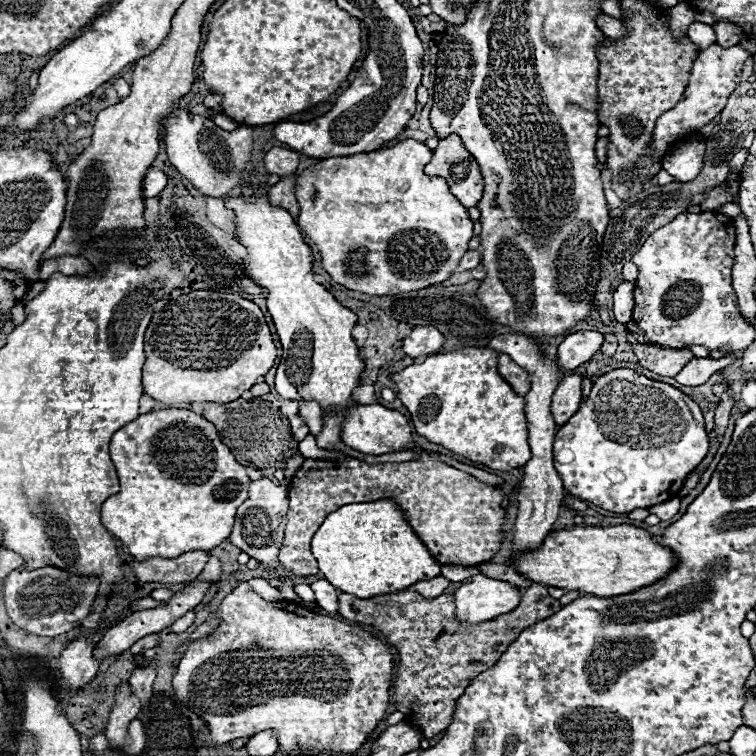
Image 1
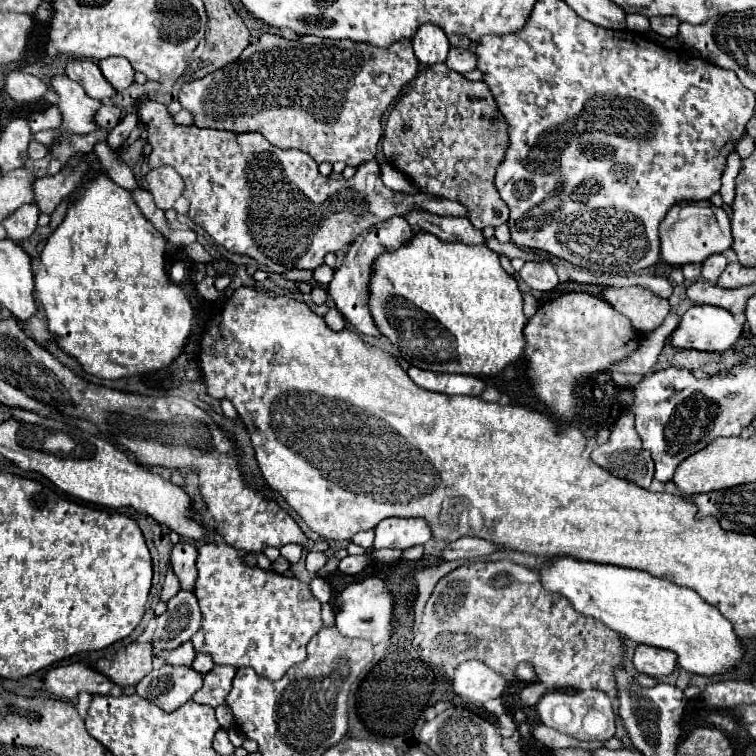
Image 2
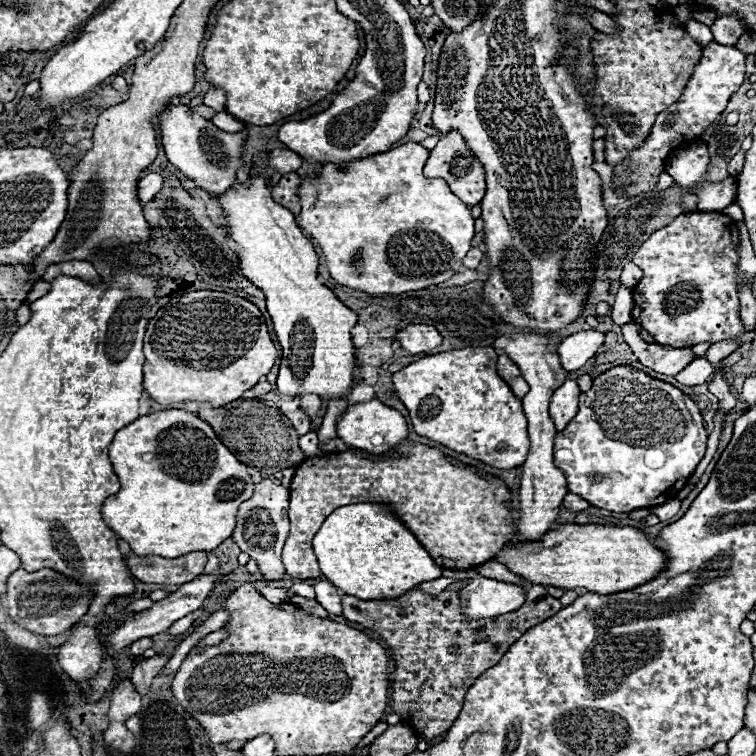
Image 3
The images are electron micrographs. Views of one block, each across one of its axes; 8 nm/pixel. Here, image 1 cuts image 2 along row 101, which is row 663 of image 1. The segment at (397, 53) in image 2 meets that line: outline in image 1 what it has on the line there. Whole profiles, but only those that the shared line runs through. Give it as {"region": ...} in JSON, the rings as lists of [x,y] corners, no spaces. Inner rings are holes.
{"region":[[[246,582],[220,602],[218,616],[220,624],[208,636],[188,644],[172,680],[176,696],[206,720],[216,744],[272,728],[280,736],[278,746],[282,752],[320,754],[324,750],[340,750],[352,754],[386,716],[394,658],[390,646],[370,636],[370,632],[314,614],[300,604],[266,602]]]}

